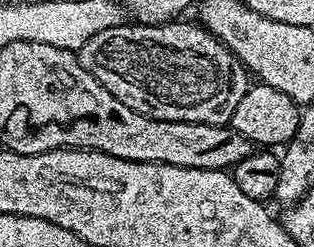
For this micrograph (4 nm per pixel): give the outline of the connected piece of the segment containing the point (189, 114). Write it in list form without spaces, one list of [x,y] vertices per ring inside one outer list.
[[[127,22],[100,30],[96,38],[79,48],[76,55],[79,62],[115,96],[136,114],[168,122],[196,122],[197,124],[229,124],[240,98],[244,98],[248,87],[248,73],[237,56],[229,48],[207,31],[201,23],[182,24],[139,24]]]

